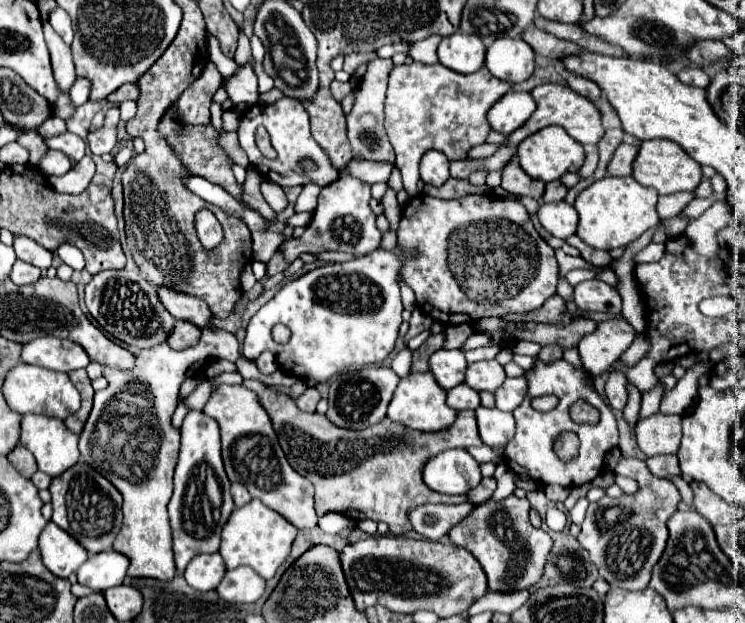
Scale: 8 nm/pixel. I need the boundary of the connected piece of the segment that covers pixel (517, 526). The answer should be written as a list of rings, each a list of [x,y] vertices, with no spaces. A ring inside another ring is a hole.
[[[507,496],[505,500],[487,500],[475,506],[467,518],[453,526],[449,538],[453,544],[467,548],[479,560],[487,574],[489,590],[497,592],[513,592],[533,586],[537,578],[541,578],[545,558],[553,546],[547,532],[531,526],[527,498],[517,496]]]

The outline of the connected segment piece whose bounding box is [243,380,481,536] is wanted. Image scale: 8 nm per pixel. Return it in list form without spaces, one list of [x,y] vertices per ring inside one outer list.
[[[245,380],[243,382],[245,388],[253,390],[259,398],[259,404],[265,408],[265,412],[269,414],[271,422],[273,422],[273,430],[277,432],[279,444],[285,452],[285,456],[289,458],[289,464],[305,478],[309,478],[315,486],[315,510],[317,516],[323,516],[327,512],[339,512],[351,520],[365,520],[371,518],[375,522],[385,522],[389,526],[389,532],[395,536],[403,536],[407,532],[411,532],[411,524],[409,524],[409,512],[417,506],[429,504],[429,502],[441,502],[441,504],[461,504],[467,502],[467,496],[445,496],[445,494],[433,494],[421,480],[421,470],[425,466],[425,462],[449,448],[471,448],[471,446],[481,446],[481,436],[477,430],[477,422],[475,422],[475,412],[473,410],[463,410],[457,414],[457,420],[451,428],[441,430],[437,434],[425,434],[425,432],[417,432],[417,430],[409,430],[405,426],[401,426],[399,422],[393,422],[389,418],[381,420],[377,426],[369,426],[365,430],[341,430],[337,426],[333,426],[325,416],[313,412],[301,412],[295,404],[295,400],[291,400],[287,394],[277,392],[275,388],[269,388],[257,380]]]

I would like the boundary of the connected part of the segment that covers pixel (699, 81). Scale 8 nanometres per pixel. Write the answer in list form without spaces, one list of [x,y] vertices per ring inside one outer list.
[[[689,66],[689,68],[683,68],[677,78],[683,82],[683,84],[689,84],[689,86],[697,86],[697,88],[707,88],[709,86],[709,74],[703,72],[701,68],[697,66]]]

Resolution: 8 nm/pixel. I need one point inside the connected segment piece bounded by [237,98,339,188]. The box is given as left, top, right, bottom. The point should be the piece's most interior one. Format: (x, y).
(286, 121)

